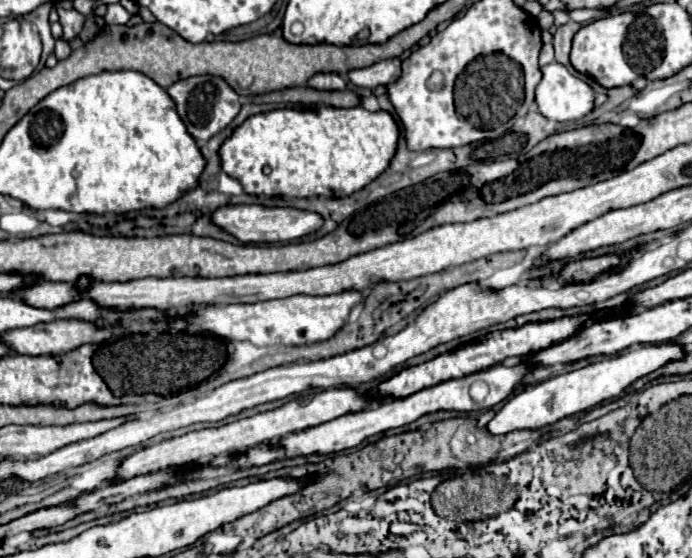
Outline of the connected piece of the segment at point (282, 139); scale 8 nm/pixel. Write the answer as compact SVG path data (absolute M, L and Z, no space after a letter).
M356 106L356 108L348 108L348 110L342 110L342 108L320 108L316 112L312 110L298 110L298 108L284 108L284 110L270 110L270 112L264 112L264 114L256 114L256 116L250 116L242 126L238 126L234 130L234 134L222 144L222 152L220 152L220 158L222 158L222 170L236 178L244 190L248 194L266 194L266 196L288 196L288 198L308 198L308 196L328 196L328 198L340 198L340 196L350 196L352 192L356 190L362 190L366 184L370 184L372 180L376 180L388 166L390 166L390 160L392 156L396 154L396 148L398 148L398 138L400 138L400 130L398 130L398 124L396 120L392 118L390 112L384 112L384 110L378 110L378 112L368 112L364 110L362 106Z

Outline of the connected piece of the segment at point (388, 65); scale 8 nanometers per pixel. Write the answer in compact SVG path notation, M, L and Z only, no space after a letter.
M390 58L390 60L376 62L376 64L368 66L368 68L352 70L352 72L348 72L348 78L356 86L374 90L376 86L388 86L388 84L396 82L400 78L400 74L402 74L400 60L398 58Z

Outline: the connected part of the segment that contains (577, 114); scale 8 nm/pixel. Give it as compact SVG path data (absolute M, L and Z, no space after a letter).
M562 64L542 66L542 80L536 88L540 114L548 120L580 120L594 110L594 90L582 78L570 74Z

